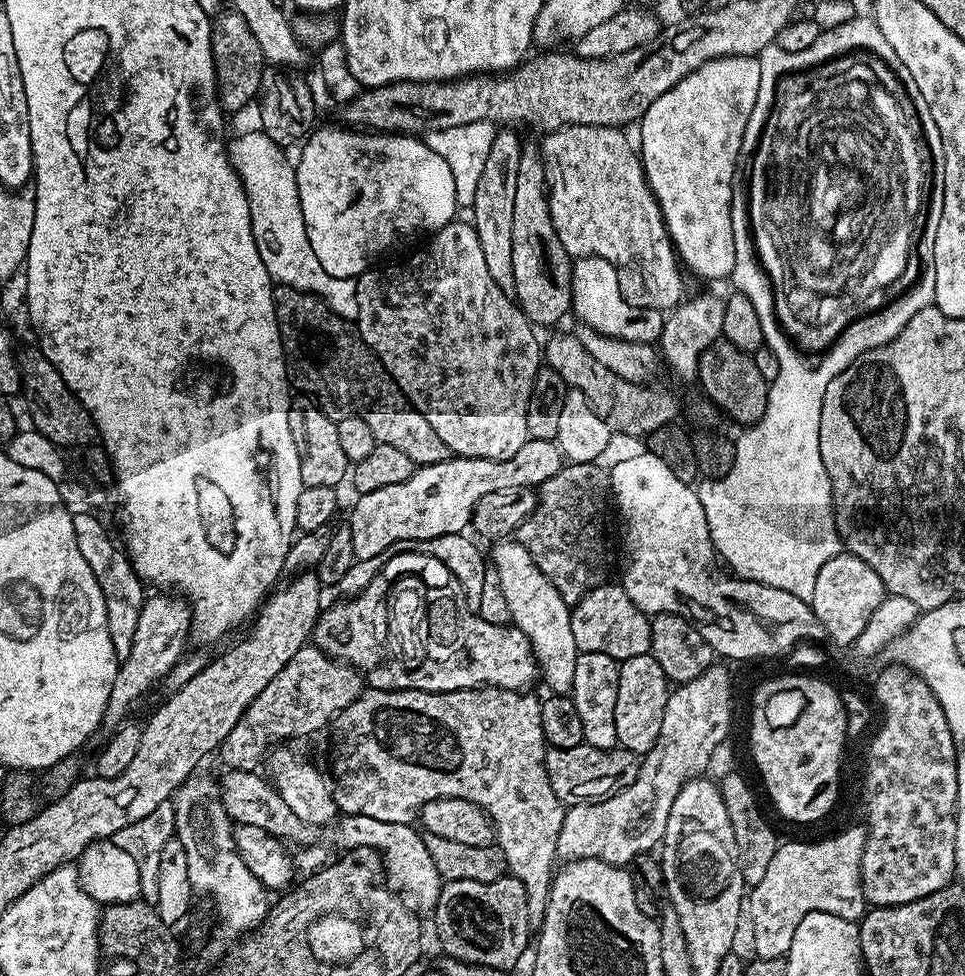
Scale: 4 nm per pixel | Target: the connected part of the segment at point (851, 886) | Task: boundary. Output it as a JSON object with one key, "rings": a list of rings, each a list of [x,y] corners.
{"rings":[[[863,827],[848,828],[829,840],[816,840],[807,844],[804,840],[796,840],[793,844],[781,843],[777,847],[774,859],[766,870],[762,882],[751,885],[750,895],[746,900],[746,912],[752,915],[752,944],[756,947],[755,955],[759,958],[787,957],[790,942],[794,942],[794,930],[798,930],[798,922],[811,912],[838,914],[838,918],[859,921],[866,911],[864,887],[860,881],[860,863],[864,853],[866,832]]]}

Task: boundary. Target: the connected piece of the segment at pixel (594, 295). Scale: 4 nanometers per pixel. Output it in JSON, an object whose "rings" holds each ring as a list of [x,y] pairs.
{"rings":[[[581,256],[572,266],[572,312],[585,328],[626,342],[655,345],[664,332],[665,313],[659,308],[639,308],[620,289],[621,273],[610,262],[597,256]]]}

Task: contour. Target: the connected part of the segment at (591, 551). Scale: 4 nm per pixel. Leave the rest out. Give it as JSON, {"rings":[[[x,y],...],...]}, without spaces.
{"rings":[[[596,462],[565,463],[558,474],[554,474],[554,478],[540,484],[535,510],[526,518],[526,522],[518,526],[514,534],[516,543],[530,552],[530,558],[534,558],[538,570],[550,578],[552,587],[558,594],[562,594],[562,602],[570,606],[609,579],[608,548],[604,545],[604,507],[610,504],[610,476],[600,466]]]}

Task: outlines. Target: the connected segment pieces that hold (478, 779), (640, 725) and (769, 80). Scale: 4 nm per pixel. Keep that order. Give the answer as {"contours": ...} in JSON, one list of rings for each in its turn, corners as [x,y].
{"contours":[[[[385,688],[365,690],[361,692],[357,700],[350,702],[338,712],[336,719],[330,725],[330,733],[332,732],[332,776],[330,772],[330,780],[332,797],[337,809],[343,815],[365,815],[368,818],[376,818],[379,822],[412,824],[419,817],[420,808],[426,806],[426,802],[434,802],[438,798],[466,798],[470,802],[474,802],[492,820],[495,839],[506,854],[508,872],[517,876],[524,884],[529,925],[539,926],[544,922],[544,911],[552,889],[554,869],[558,864],[556,855],[558,836],[562,830],[566,806],[560,801],[558,794],[554,794],[554,786],[550,786],[550,778],[546,774],[546,762],[544,761],[546,741],[542,734],[540,700],[528,695],[532,694],[511,692],[505,688],[467,688],[466,690],[454,690],[450,693],[388,691]]],[[[652,655],[631,656],[628,660],[619,661],[618,703],[614,705],[614,726],[618,730],[617,745],[631,752],[643,754],[648,752],[662,730],[662,714],[666,714],[666,702],[670,691],[670,681],[662,674],[662,666]]],[[[855,18],[844,25],[838,26],[836,29],[830,29],[828,31],[821,31],[820,37],[814,42],[812,46],[801,50],[798,53],[787,53],[786,50],[782,50],[775,46],[771,48],[764,48],[760,51],[758,57],[760,62],[760,85],[758,86],[758,102],[754,106],[754,110],[750,114],[750,122],[746,126],[746,134],[744,135],[744,141],[740,148],[754,148],[756,142],[750,142],[750,140],[758,140],[758,138],[750,138],[758,132],[760,124],[762,124],[762,118],[768,114],[768,104],[770,104],[770,98],[774,98],[776,93],[776,86],[782,81],[786,80],[786,68],[794,68],[794,66],[802,66],[802,64],[808,64],[808,62],[816,62],[820,58],[826,58],[838,50],[844,50],[848,46],[856,46],[856,44],[864,44],[864,46],[872,46],[874,50],[878,50],[882,56],[886,56],[892,64],[896,62],[898,54],[894,54],[894,46],[890,46],[890,42],[886,42],[886,38],[882,38],[882,30],[878,30],[875,19],[868,18],[868,20],[862,20],[862,18]]]]}

